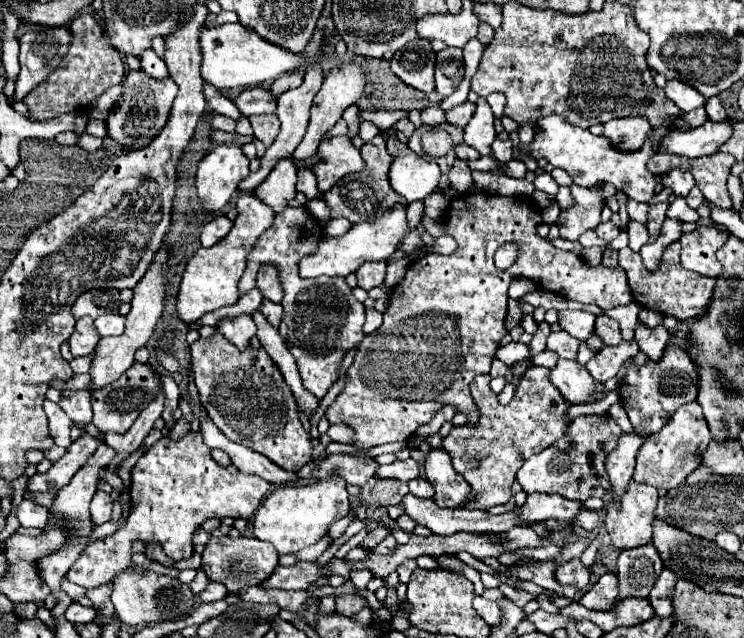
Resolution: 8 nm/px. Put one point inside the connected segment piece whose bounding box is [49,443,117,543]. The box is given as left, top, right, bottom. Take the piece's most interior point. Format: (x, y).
(70, 507)

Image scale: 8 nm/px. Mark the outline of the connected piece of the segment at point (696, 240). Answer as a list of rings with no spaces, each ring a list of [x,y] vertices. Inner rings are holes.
[[[697,227],[691,233],[681,235],[681,265],[689,271],[717,277],[721,267],[717,263],[715,251],[727,241],[727,233],[721,233],[713,227]]]

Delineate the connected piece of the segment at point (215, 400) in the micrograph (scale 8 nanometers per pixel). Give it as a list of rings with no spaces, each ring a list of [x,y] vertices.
[[[215,333],[209,339],[195,341],[191,345],[191,355],[201,403],[213,423],[231,441],[263,453],[285,471],[297,471],[311,461],[309,435],[299,421],[293,393],[263,347],[259,347],[257,353],[239,351],[221,333]]]

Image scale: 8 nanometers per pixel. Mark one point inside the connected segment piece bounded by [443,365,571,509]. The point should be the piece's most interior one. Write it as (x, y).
(488, 455)

